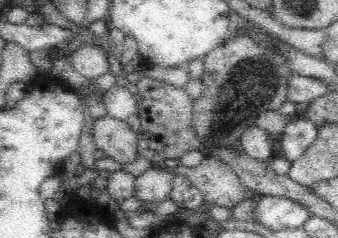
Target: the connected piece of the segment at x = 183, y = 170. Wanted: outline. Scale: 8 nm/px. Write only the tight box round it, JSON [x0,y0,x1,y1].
[150,157,251,209]

